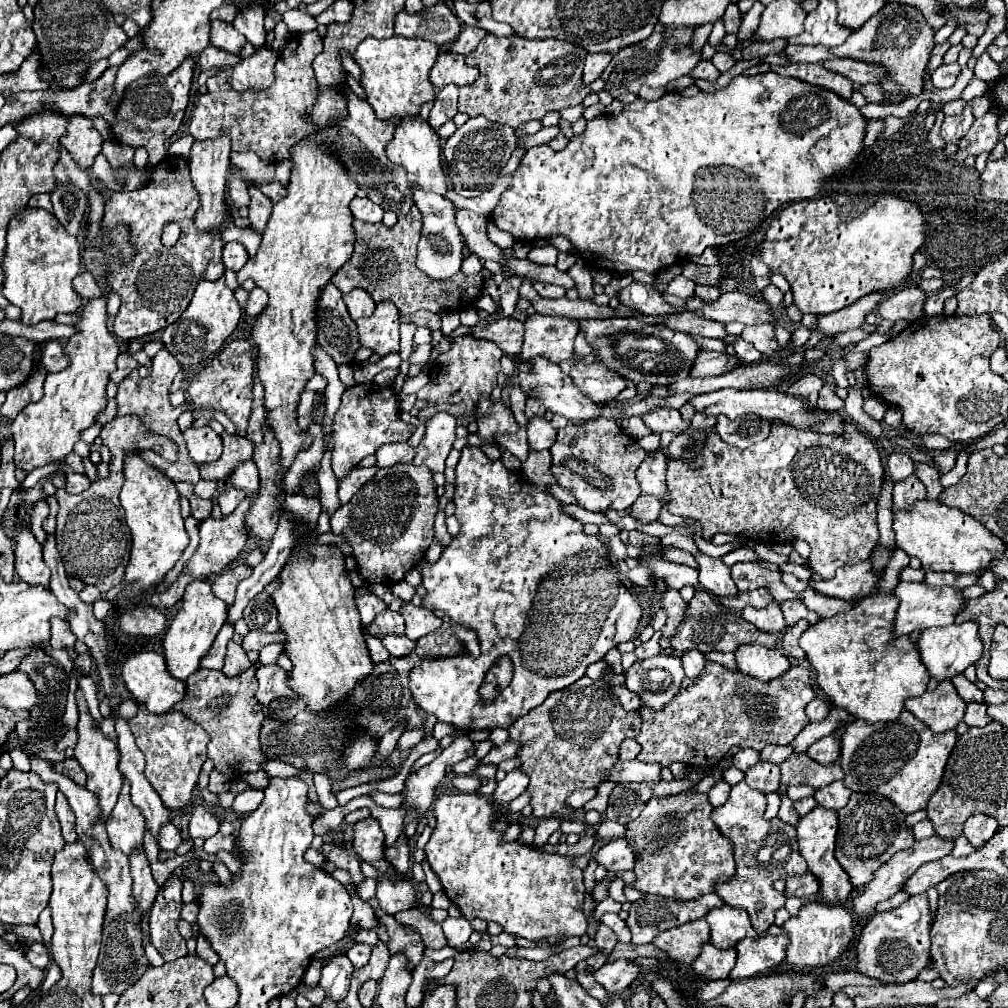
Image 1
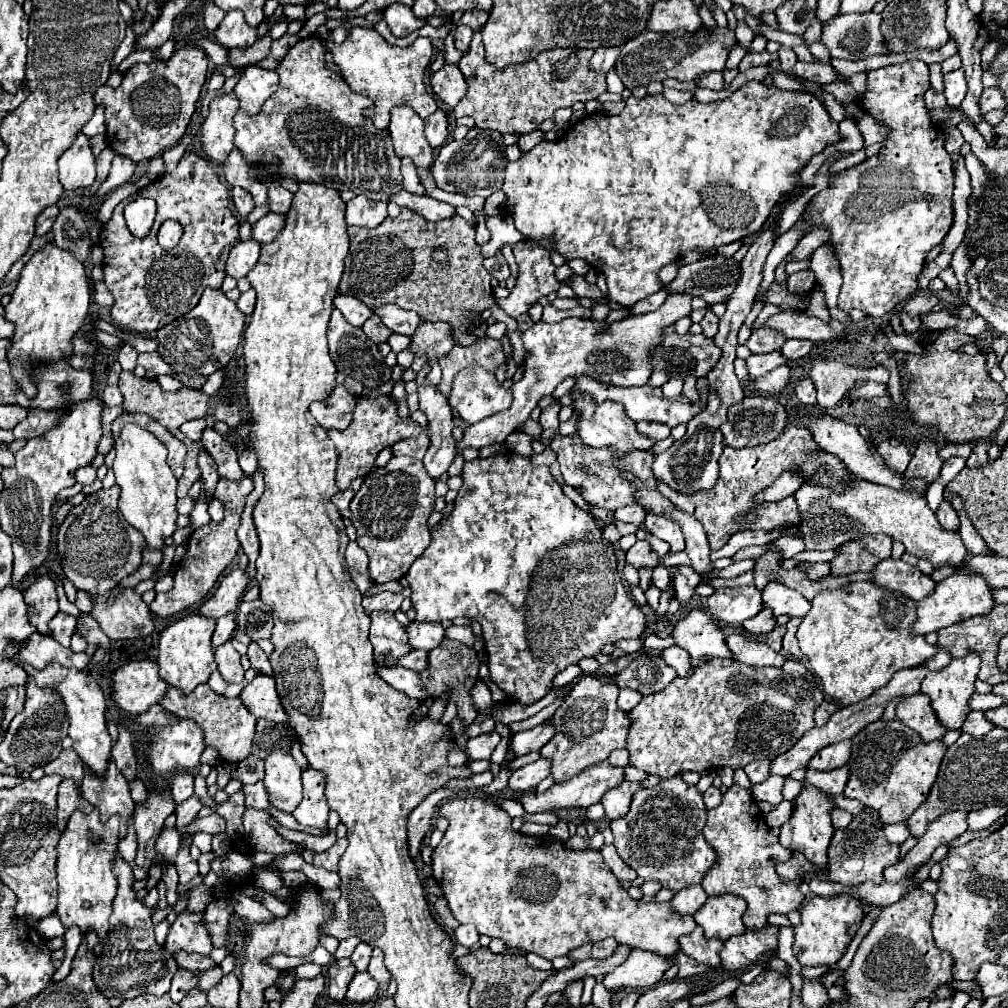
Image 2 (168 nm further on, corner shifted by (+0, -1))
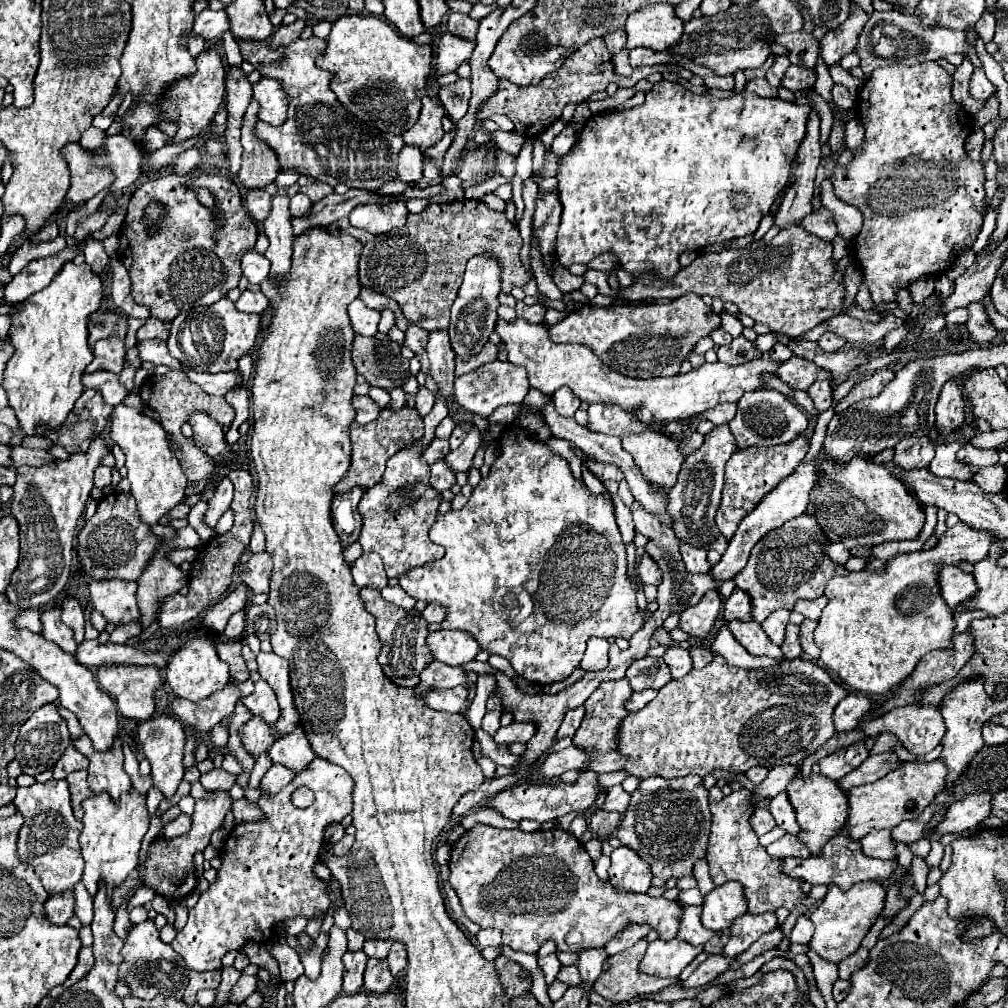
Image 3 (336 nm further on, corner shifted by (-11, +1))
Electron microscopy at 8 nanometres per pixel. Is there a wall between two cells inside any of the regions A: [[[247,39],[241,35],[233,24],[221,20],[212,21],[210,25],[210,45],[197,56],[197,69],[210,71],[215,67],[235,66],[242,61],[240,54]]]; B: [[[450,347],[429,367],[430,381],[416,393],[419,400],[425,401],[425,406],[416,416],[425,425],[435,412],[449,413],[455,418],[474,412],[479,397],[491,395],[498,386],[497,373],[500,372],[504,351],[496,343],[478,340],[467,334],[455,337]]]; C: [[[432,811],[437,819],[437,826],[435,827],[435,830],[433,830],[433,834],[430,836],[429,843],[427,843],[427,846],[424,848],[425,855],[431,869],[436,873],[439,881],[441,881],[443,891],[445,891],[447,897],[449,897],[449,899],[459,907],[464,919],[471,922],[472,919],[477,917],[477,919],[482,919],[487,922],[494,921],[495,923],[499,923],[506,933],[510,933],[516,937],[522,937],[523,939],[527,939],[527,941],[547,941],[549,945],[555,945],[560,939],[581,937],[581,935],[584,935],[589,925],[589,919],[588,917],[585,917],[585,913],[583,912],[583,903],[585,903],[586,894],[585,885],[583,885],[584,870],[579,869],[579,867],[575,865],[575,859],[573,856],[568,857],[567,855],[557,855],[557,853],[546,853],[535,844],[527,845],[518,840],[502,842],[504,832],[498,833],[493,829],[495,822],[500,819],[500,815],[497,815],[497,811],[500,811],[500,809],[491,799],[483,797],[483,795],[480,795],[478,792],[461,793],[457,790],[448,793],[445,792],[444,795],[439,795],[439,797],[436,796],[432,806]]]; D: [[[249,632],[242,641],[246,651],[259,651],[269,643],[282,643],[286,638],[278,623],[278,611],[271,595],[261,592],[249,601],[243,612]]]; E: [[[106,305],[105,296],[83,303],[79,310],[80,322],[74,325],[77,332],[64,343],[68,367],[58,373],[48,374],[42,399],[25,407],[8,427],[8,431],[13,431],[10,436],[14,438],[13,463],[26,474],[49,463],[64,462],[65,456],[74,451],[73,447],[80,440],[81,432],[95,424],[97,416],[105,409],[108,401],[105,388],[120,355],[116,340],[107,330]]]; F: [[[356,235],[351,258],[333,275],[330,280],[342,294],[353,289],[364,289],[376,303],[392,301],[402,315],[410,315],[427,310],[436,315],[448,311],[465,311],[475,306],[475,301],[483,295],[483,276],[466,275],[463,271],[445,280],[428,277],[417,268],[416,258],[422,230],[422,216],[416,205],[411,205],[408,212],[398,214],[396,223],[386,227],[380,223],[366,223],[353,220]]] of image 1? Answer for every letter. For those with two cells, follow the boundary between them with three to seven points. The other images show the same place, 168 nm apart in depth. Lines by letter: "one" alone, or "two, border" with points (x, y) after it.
A: two, border (210, 44), (226, 52), (239, 55)
B: one
C: one
D: two, border (249, 630), (263, 630), (265, 632), (276, 632), (279, 630)
E: one
F: one

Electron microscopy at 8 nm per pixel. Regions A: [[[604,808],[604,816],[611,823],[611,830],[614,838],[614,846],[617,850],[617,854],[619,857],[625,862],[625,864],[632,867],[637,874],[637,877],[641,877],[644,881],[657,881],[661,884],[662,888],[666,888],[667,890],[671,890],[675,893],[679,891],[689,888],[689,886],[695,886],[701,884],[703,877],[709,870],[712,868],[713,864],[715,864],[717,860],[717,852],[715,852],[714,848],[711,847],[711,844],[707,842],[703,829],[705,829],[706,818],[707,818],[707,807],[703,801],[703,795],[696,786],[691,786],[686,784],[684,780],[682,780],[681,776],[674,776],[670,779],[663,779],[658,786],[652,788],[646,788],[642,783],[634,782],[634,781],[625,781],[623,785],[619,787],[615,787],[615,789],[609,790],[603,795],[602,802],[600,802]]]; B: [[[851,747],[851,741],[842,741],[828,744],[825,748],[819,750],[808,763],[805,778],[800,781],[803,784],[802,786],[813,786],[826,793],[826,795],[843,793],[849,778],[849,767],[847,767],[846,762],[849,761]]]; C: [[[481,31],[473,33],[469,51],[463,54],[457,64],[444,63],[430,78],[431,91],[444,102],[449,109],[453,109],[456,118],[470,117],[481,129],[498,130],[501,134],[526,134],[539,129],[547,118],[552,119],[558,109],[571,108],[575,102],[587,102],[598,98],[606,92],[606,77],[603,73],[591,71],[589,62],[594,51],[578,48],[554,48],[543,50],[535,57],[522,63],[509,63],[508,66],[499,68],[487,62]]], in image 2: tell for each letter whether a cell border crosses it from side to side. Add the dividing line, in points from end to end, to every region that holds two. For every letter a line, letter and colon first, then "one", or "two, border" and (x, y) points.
A: two, border (646, 788), (640, 789), (634, 795), (624, 815), (610, 821)
B: two, border (845, 765), (829, 770), (816, 770), (808, 767)
C: two, border (458, 64), (467, 87), (454, 106), (454, 109)

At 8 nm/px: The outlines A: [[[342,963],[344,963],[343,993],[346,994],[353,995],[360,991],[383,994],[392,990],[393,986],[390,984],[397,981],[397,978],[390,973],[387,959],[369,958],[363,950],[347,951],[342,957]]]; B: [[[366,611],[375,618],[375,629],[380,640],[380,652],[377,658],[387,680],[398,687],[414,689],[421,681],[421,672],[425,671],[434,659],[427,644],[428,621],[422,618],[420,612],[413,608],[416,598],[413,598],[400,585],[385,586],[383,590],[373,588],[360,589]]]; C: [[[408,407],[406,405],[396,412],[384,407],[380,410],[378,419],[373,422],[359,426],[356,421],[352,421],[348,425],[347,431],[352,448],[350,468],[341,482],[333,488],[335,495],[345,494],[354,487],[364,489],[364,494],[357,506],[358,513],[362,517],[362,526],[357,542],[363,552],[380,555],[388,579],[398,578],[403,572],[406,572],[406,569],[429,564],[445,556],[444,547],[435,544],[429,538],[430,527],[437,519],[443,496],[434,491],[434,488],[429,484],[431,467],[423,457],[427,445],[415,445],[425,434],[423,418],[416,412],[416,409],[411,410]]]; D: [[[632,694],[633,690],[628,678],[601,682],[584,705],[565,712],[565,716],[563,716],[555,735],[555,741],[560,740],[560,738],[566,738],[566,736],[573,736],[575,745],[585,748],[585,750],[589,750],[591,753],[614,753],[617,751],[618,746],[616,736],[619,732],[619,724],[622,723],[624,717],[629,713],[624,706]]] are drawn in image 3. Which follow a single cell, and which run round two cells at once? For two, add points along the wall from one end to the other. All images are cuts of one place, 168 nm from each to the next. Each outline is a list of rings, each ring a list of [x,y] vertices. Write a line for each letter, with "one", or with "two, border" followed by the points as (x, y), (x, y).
A: two, border (368, 957), (362, 974), (363, 990)
B: two, border (381, 591), (380, 594), (387, 601), (406, 609), (413, 609)
C: two, border (414, 445), (410, 444), (395, 453), (386, 462), (381, 478), (374, 485), (364, 489)
D: two, border (584, 705), (584, 715), (574, 736)

